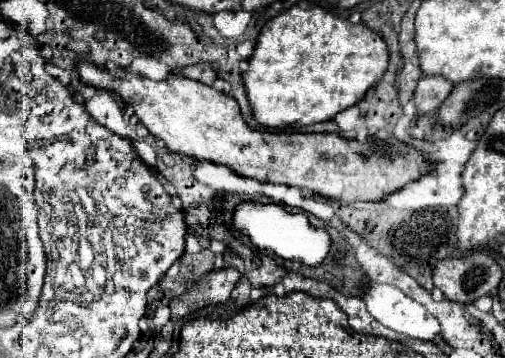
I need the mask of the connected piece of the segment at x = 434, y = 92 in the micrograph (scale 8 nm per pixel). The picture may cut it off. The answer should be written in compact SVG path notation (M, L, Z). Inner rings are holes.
M420 78L414 94L416 110L418 112L436 112L438 106L448 98L452 92L452 84L446 78Z

